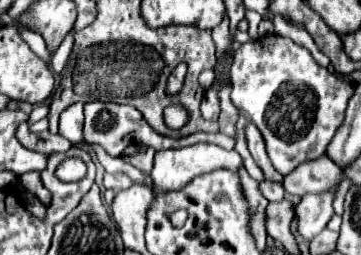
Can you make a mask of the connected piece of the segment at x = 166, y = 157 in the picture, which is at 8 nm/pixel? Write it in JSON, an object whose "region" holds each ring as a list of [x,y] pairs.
{"region":[[[196,143],[196,145],[190,145],[190,147],[182,147],[182,149],[156,151],[154,167],[152,167],[150,175],[152,175],[154,189],[158,189],[158,185],[160,185],[160,191],[170,191],[170,189],[184,187],[188,181],[192,181],[200,173],[208,173],[208,171],[214,171],[214,169],[220,169],[220,167],[238,171],[240,165],[242,165],[242,157],[234,149],[228,151],[228,149],[222,149],[214,143]]]}

